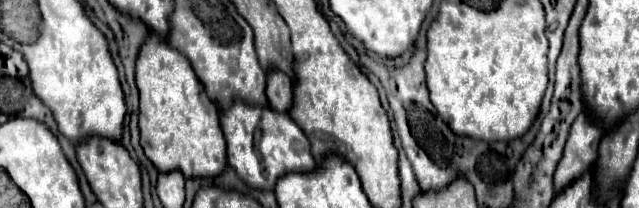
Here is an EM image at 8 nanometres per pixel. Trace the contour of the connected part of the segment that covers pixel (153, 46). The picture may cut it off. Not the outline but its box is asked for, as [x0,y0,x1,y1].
[136,34,228,176]

